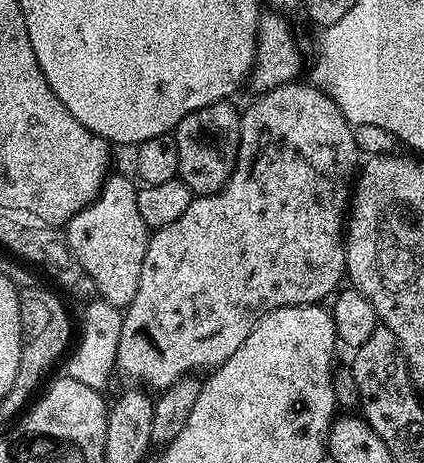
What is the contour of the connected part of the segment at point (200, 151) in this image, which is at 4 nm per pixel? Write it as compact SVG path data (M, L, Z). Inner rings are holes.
M219 101L191 111L173 135L178 146L178 177L194 195L210 196L223 190L238 162L242 119L230 101Z

